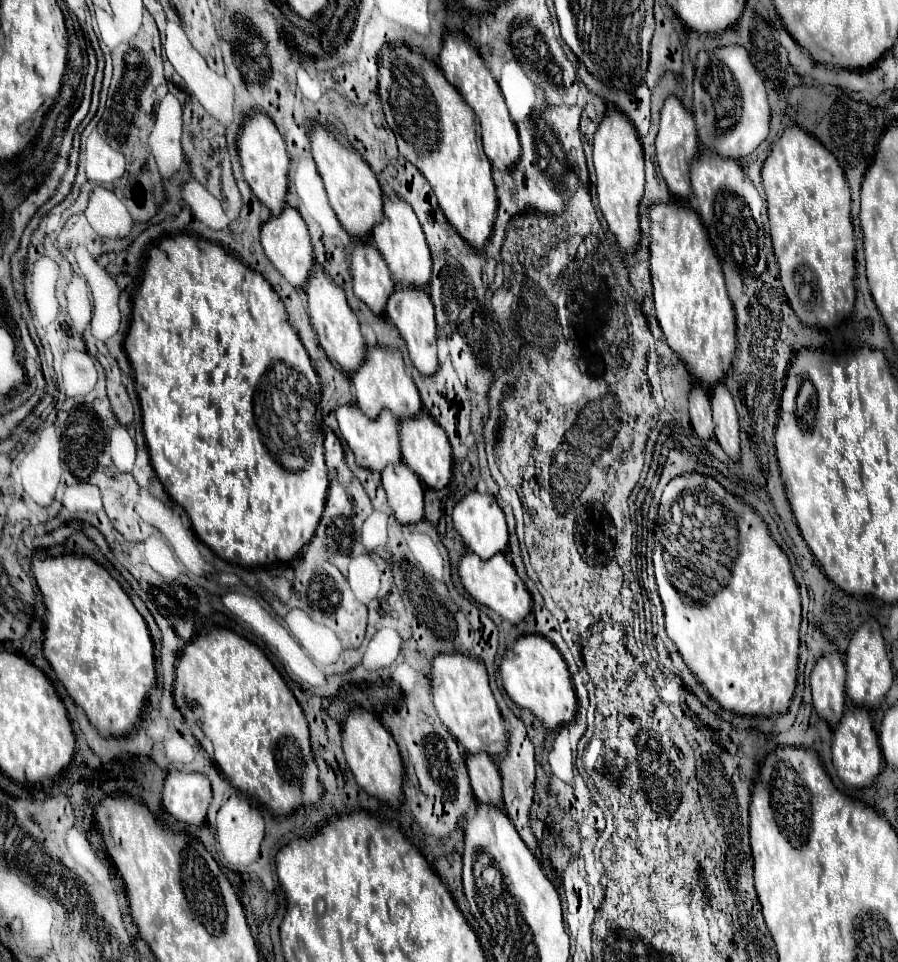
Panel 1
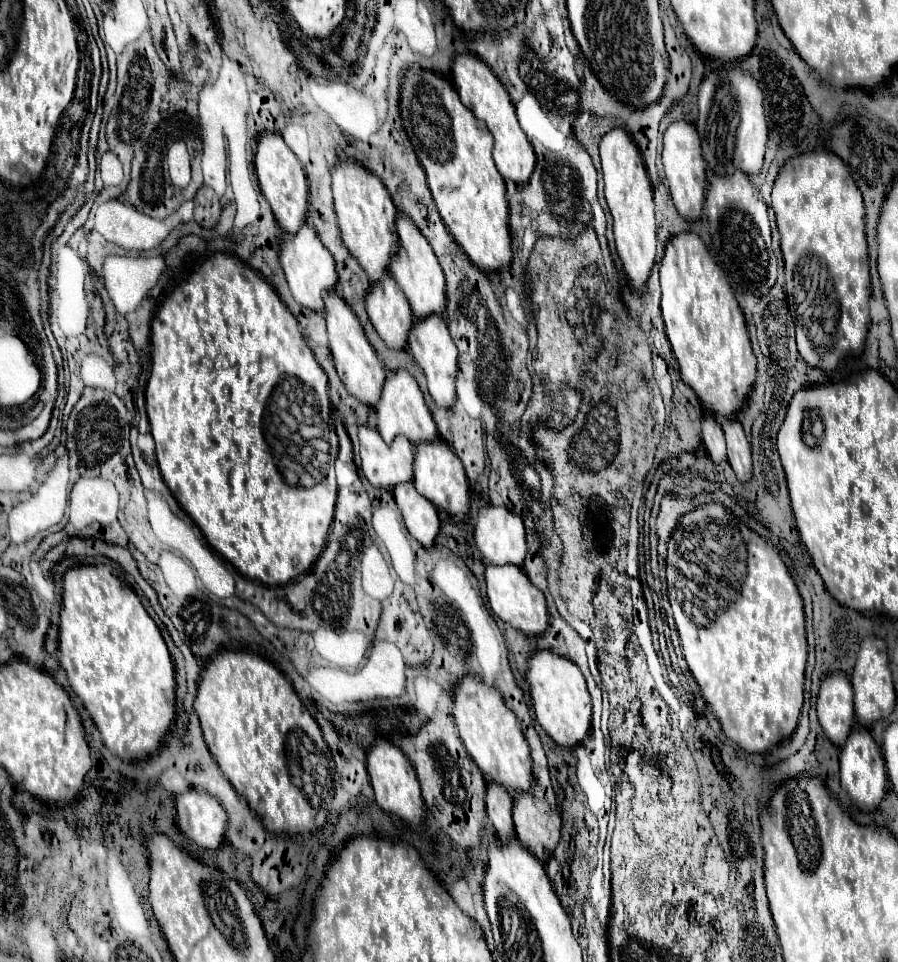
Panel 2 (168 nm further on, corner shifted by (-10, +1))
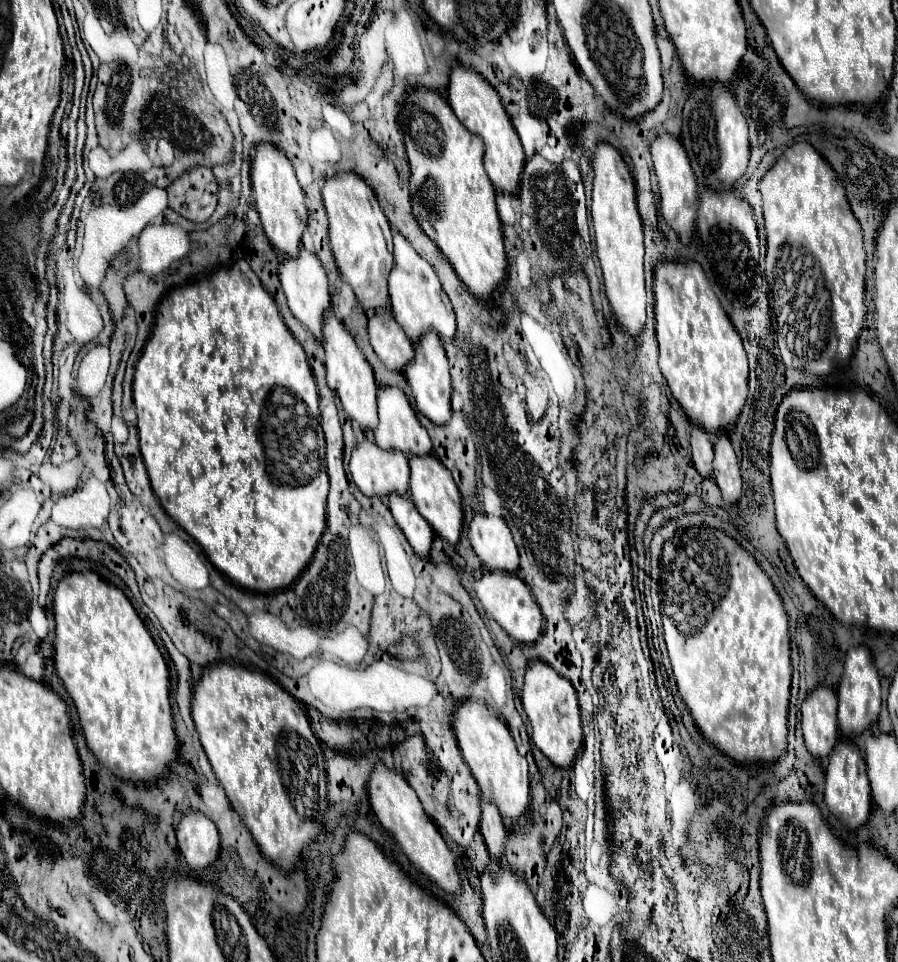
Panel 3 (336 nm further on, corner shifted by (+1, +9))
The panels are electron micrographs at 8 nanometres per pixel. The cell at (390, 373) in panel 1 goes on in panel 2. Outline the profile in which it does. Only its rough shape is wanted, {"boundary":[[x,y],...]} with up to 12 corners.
{"boundary":[[411,373],[387,375],[375,405],[387,443],[433,441],[437,427]]}

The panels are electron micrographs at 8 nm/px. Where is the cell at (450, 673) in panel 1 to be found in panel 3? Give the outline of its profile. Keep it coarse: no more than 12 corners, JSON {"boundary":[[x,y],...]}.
{"boundary":[[482,701],[454,733],[506,829],[528,817],[530,773],[508,727]]}

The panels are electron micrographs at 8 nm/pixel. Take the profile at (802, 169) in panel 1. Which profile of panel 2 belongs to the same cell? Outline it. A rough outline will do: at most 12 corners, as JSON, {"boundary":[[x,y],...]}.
{"boundary":[[839,155],[781,167],[771,205],[801,357],[861,351],[869,259]]}

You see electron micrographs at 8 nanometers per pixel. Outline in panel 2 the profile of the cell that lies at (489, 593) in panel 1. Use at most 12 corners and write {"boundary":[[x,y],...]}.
{"boundary":[[487,565],[491,611],[525,635],[549,625],[543,593],[517,565]]}

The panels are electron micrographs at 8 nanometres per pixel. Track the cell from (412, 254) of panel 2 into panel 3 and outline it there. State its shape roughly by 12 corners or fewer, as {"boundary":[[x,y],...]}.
{"boundary":[[394,233],[392,315],[412,343],[456,337],[432,265]]}

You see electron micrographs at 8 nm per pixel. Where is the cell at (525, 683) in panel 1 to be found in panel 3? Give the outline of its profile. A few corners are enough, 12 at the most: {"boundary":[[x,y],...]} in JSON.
{"boundary":[[544,661],[526,671],[532,743],[560,769],[582,747],[572,683]]}

